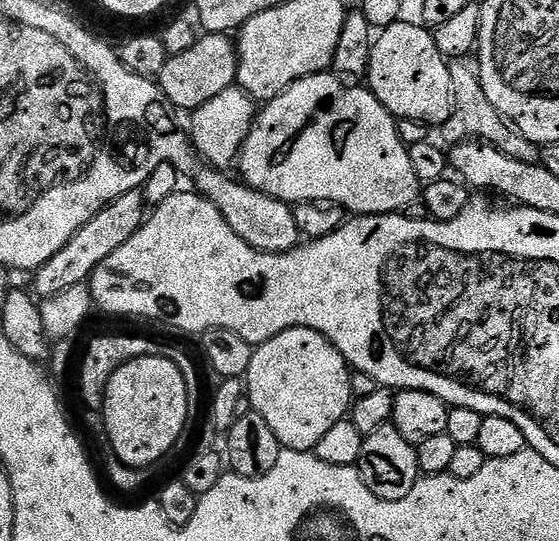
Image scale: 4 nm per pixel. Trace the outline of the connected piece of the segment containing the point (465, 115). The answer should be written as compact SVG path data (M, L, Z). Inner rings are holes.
M462 56L450 61L447 65L449 78L451 79L451 94L453 103L451 113L444 124L441 125L441 132L448 140L448 145L454 146L464 142L479 141L484 144L491 144L497 150L501 150L509 158L517 158L517 162L529 162L530 164L540 163L541 148L534 144L529 138L525 138L514 128L509 121L503 117L485 98L485 90L481 86L481 78L476 61L471 56Z

